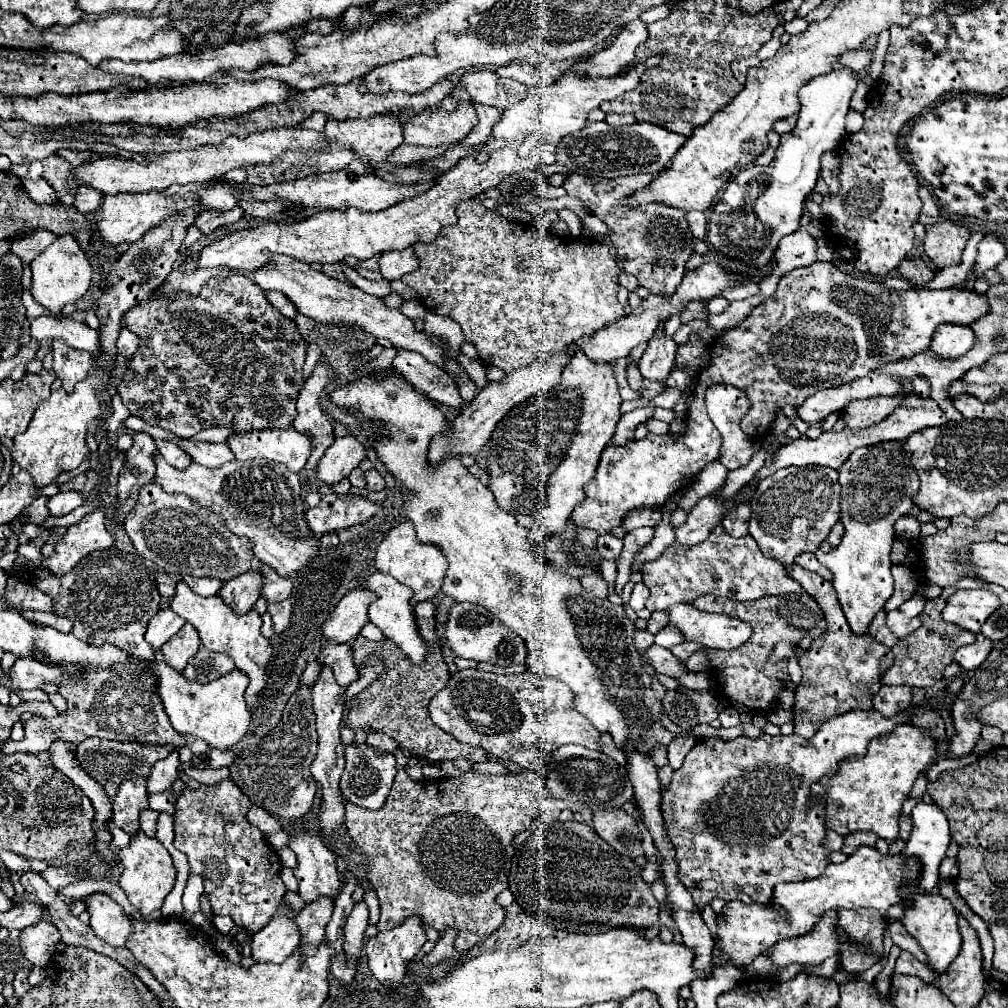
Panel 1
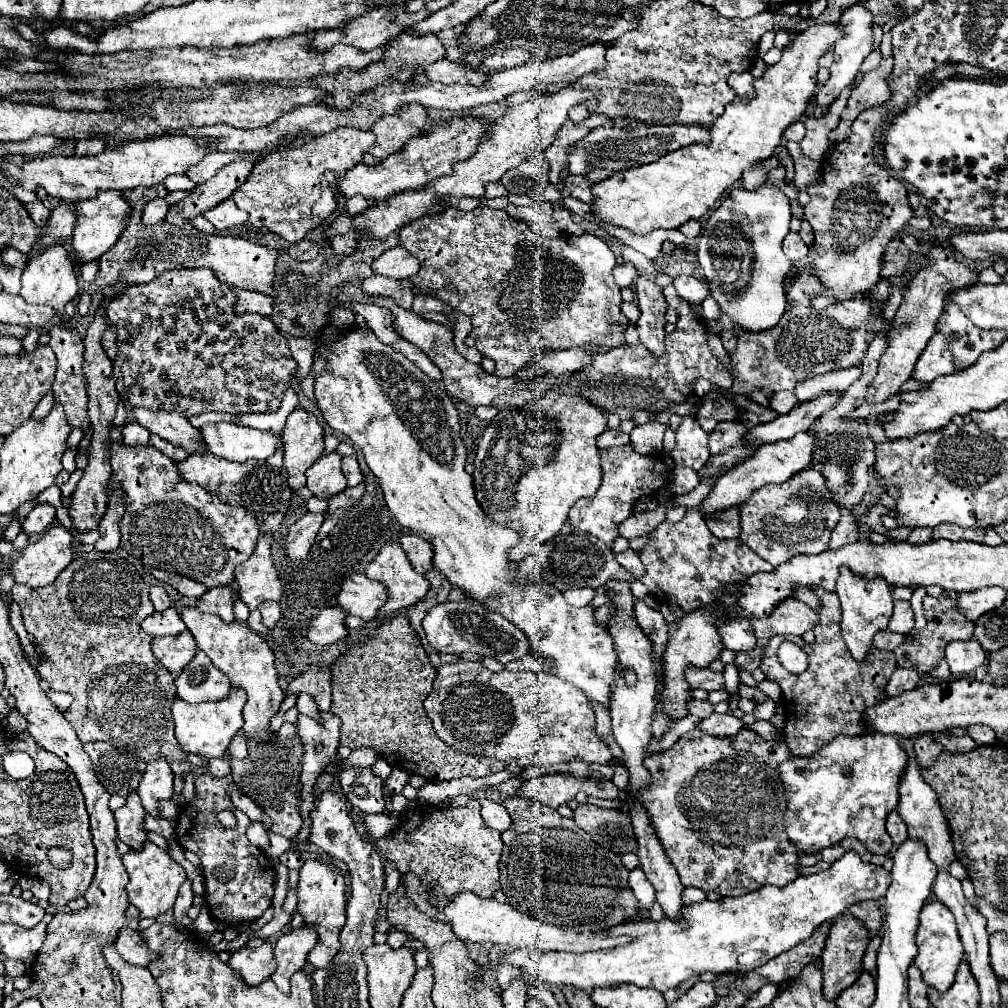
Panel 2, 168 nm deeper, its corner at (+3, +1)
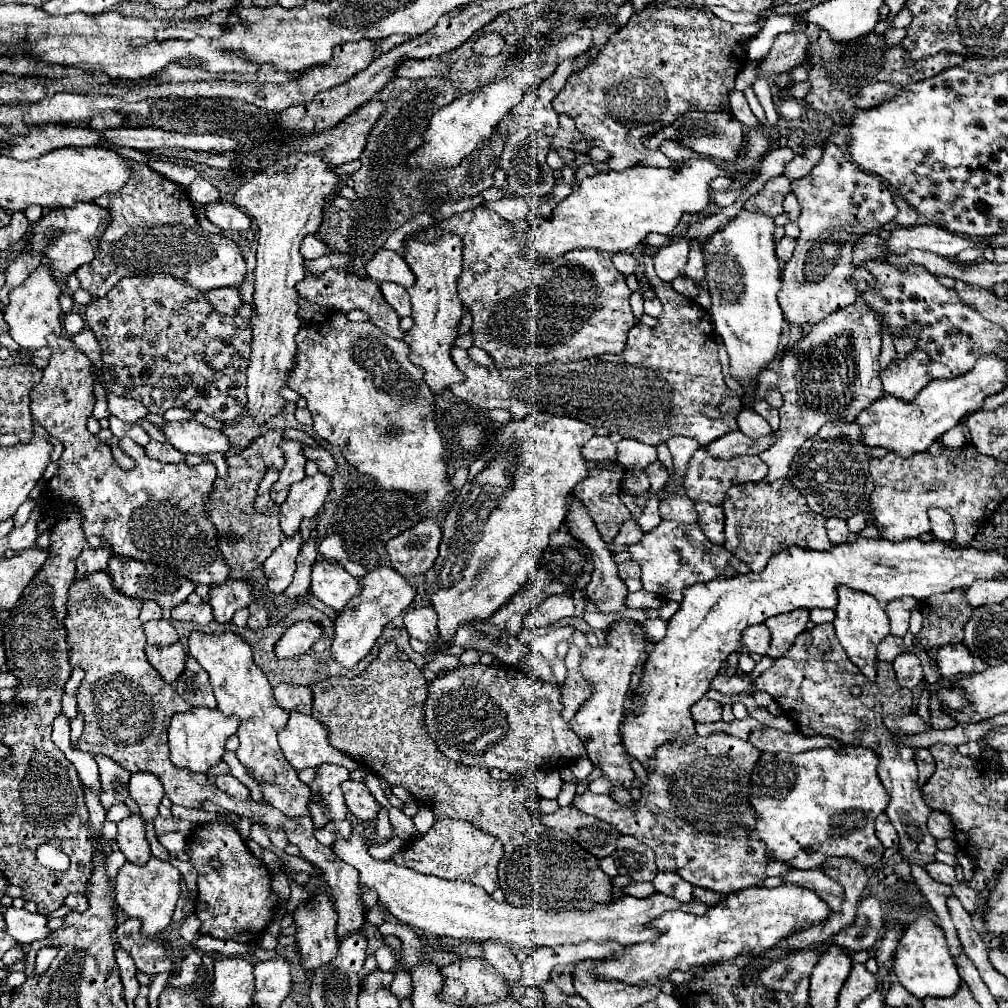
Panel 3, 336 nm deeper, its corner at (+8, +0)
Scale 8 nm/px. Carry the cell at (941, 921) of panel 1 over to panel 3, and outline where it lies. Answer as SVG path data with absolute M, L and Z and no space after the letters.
M919 916L909 928L905 930L899 946L897 946L897 960L893 966L895 974L899 976L899 982L917 998L927 996L953 996L961 984L961 978L957 974L957 966L951 958L945 934L941 926L931 922L927 916Z

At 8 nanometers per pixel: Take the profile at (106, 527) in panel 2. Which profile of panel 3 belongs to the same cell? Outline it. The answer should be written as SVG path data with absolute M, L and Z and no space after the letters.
M101 536L101 546L99 548L87 548L77 558L77 576L81 578L81 576L85 576L89 572L95 572L95 570L107 570L111 558L113 558L111 546Z

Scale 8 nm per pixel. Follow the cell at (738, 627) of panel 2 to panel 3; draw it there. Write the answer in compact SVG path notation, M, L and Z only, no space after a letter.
M765 624L749 626L749 628L745 628L745 632L741 634L743 646L745 646L749 652L759 654L759 656L765 656L767 648L769 648L769 640L771 640L771 634L769 634L769 630L767 630Z

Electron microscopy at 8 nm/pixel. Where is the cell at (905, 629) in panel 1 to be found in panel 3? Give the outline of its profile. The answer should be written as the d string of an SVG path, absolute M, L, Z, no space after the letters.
M901 598L901 600L893 600L885 606L887 616L891 620L891 634L893 636L905 636L905 632L909 630L909 612L915 608L917 600L913 598Z

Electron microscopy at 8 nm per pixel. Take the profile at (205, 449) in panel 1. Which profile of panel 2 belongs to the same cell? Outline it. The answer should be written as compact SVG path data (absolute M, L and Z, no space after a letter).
M136 407L132 411L134 411L136 423L150 429L152 433L168 439L170 443L174 443L182 449L186 449L190 455L194 451L204 453L202 443L198 445L198 439L194 439L194 431L198 431L198 429L194 429L186 421L186 417L182 417L180 413L176 413L176 411L150 411L144 407Z

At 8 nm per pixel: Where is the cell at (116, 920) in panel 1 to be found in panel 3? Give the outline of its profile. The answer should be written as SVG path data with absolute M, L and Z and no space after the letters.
M127 918L123 924L117 926L115 936L123 952L127 952L137 970L145 972L147 976L155 976L159 972L169 972L171 970L171 960L163 948L161 942L155 942L147 936L141 936L139 932L141 922L135 918Z

